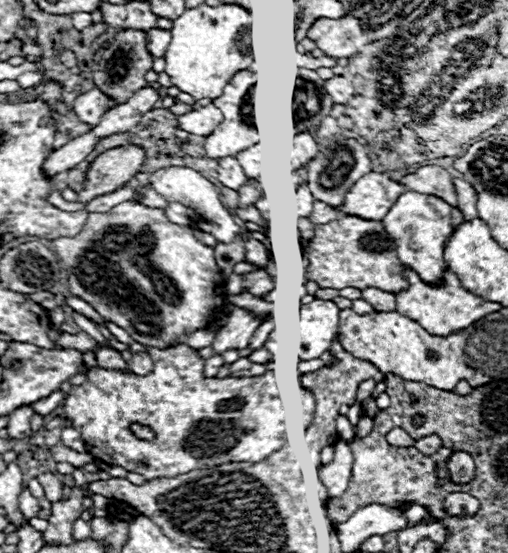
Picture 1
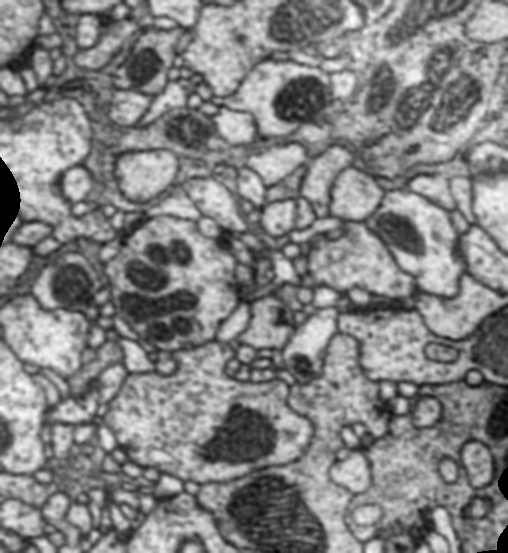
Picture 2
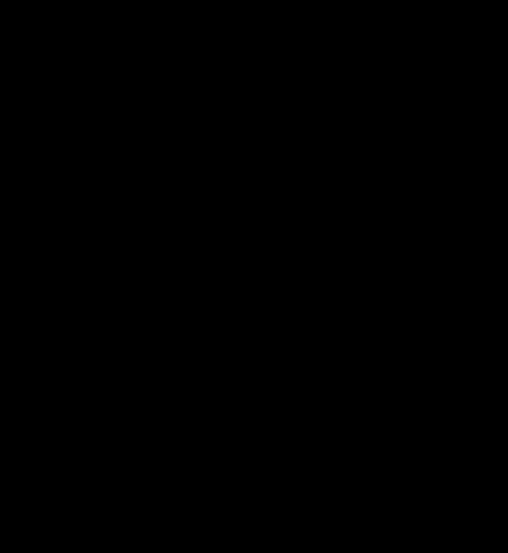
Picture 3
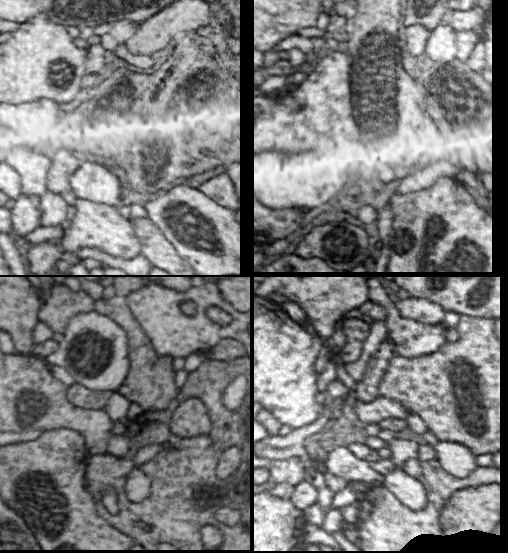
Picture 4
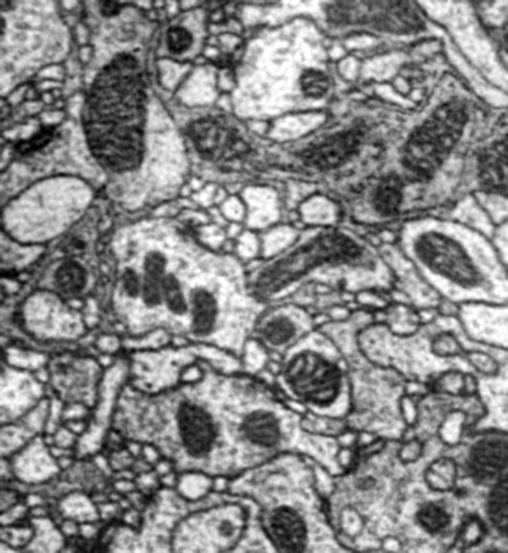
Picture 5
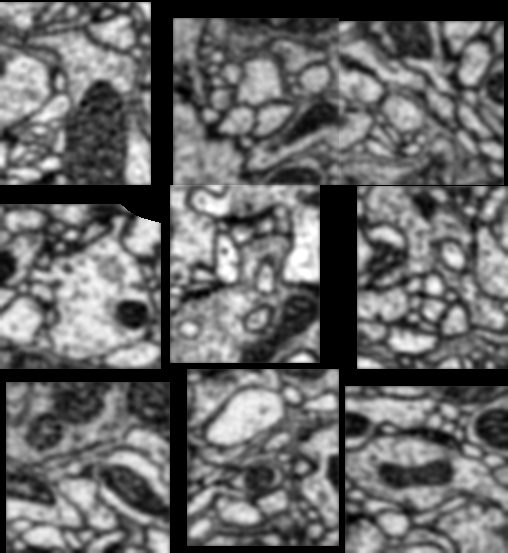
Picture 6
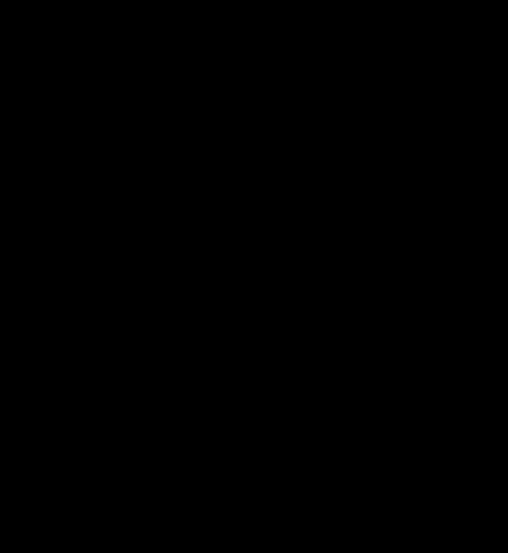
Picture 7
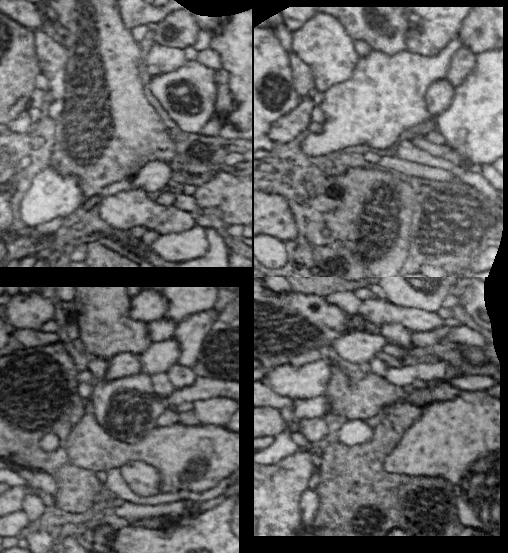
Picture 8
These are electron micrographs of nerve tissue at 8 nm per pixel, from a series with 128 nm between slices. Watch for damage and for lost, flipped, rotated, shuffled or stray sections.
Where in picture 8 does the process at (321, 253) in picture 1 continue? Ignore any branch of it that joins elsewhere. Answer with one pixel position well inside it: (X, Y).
(414, 281)

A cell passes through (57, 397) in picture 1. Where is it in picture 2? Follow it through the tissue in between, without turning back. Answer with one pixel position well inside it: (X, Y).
(84, 433)

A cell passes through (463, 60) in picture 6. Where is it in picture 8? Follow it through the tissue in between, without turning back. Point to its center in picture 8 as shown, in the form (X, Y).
(438, 98)

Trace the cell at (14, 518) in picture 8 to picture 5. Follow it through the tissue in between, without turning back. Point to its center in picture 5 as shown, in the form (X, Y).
(34, 465)

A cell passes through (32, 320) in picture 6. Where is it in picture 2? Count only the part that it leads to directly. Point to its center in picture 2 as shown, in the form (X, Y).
(176, 96)

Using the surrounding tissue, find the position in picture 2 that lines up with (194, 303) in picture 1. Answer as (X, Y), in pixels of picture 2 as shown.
(212, 302)

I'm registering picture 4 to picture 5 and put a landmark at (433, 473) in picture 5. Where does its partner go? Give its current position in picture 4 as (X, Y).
(201, 449)

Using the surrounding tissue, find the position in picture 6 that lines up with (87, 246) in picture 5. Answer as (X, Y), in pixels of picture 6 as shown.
(275, 450)

